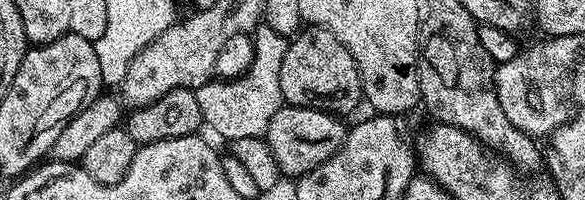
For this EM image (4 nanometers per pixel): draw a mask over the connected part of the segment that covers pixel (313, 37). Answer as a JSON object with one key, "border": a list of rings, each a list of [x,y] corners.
{"border":[[[311,26],[289,39],[280,66],[280,92],[287,106],[307,106],[327,110],[335,116],[347,116],[363,101],[362,74],[356,60],[340,40],[325,26]]]}

